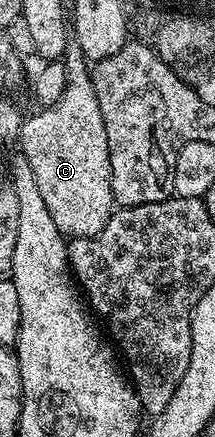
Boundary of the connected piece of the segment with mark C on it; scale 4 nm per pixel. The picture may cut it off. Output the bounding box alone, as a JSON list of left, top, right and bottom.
[18,43,117,238]

